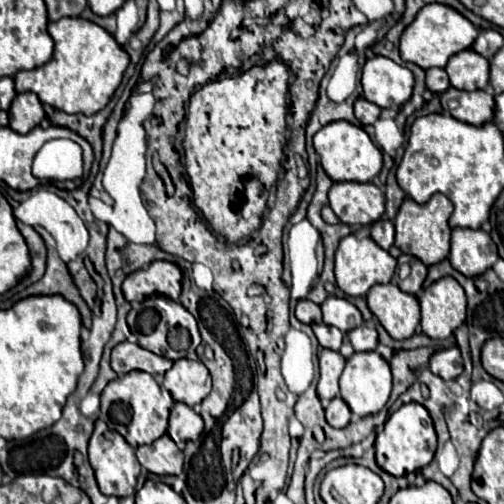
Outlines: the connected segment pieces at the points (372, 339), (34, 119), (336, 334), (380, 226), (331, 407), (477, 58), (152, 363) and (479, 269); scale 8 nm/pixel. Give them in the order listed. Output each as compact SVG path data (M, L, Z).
M367 325L353 329L351 333L347 333L347 337L355 351L375 351L377 347L377 331Z
M19 93L9 109L9 127L15 133L29 133L45 119L45 111L35 93Z
M313 325L313 333L315 333L315 337L317 337L321 347L339 351L341 341L343 341L343 333L339 329L329 327L329 325Z
M377 221L371 225L371 239L381 247L389 249L395 239L395 227L391 221Z
M335 397L335 399L329 401L329 405L327 405L327 409L325 409L325 417L327 417L327 423L329 423L331 427L341 429L341 427L345 427L345 425L349 423L351 411L349 411L347 405L343 403L343 399Z
M473 49L453 55L445 67L455 89L485 89L489 85L489 61Z
M123 341L119 345L113 347L111 351L111 369L117 375L129 373L129 371L147 371L151 375L163 375L165 371L169 371L173 365L171 359L155 355L143 347L139 347L137 343L129 343Z
M453 229L451 231L451 265L465 277L479 277L499 259L497 247L489 233L481 229Z

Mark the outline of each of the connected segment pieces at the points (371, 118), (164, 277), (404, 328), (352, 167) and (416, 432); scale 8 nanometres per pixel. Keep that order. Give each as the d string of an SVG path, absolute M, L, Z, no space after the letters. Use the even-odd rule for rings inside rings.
M359 97L355 101L355 117L361 125L373 125L377 121L379 113L381 113L381 109L375 103L369 103L367 99Z
M153 261L151 265L129 273L123 281L123 295L131 301L143 301L151 295L165 295L173 301L181 293L181 269L169 261Z
M395 283L373 285L367 293L367 305L393 339L407 339L419 325L417 297L403 293Z
M333 121L333 123L325 125L321 131L315 133L313 145L319 155L321 167L331 177L331 181L367 183L381 171L383 161L381 161L379 147L369 139L369 135L361 127L351 125L347 121Z
M419 403L401 405L387 419L383 433L377 435L375 449L377 449L377 465L395 477L403 477L403 475L413 473L413 471L425 467L427 463L431 463L435 449L437 449L437 435L435 435L429 411Z

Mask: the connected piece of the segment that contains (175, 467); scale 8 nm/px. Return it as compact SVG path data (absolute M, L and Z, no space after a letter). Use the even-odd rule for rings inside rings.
M167 435L149 445L141 445L137 459L147 471L157 475L179 475L183 469L183 451Z

